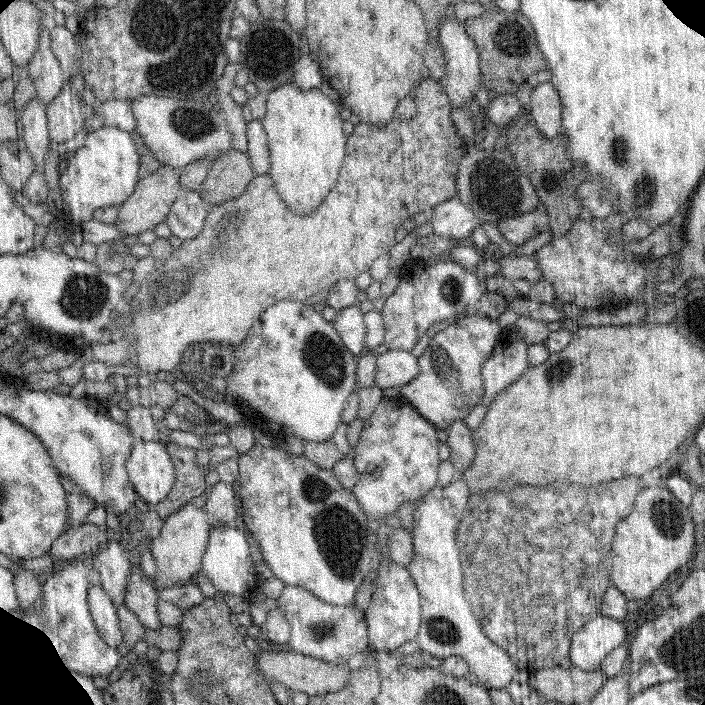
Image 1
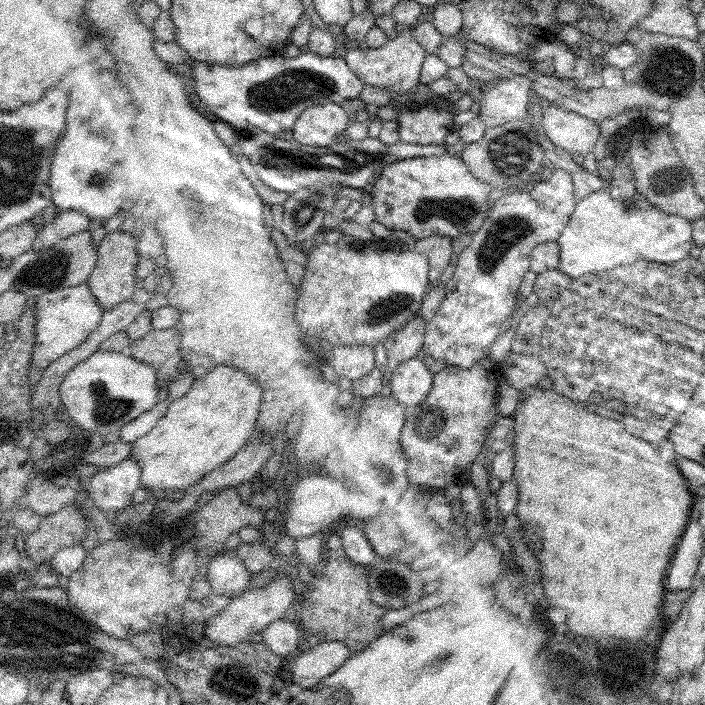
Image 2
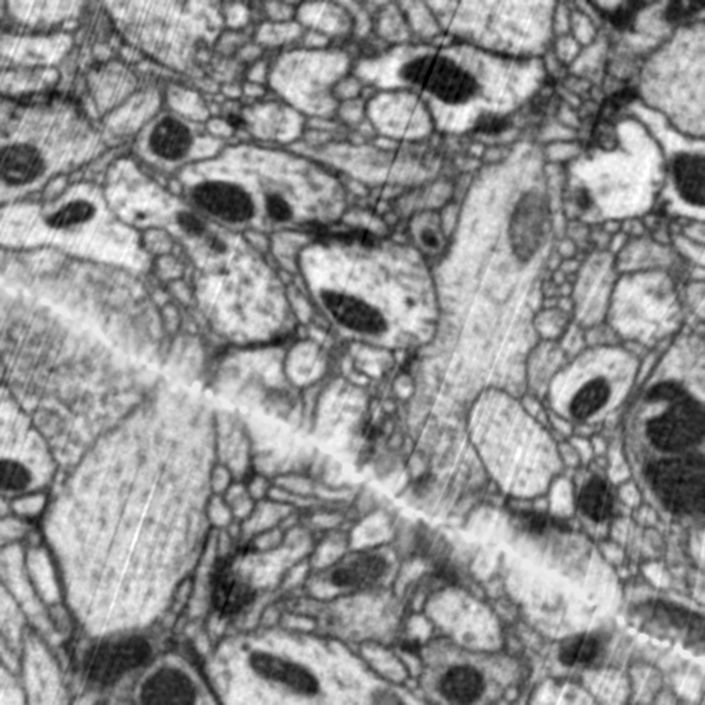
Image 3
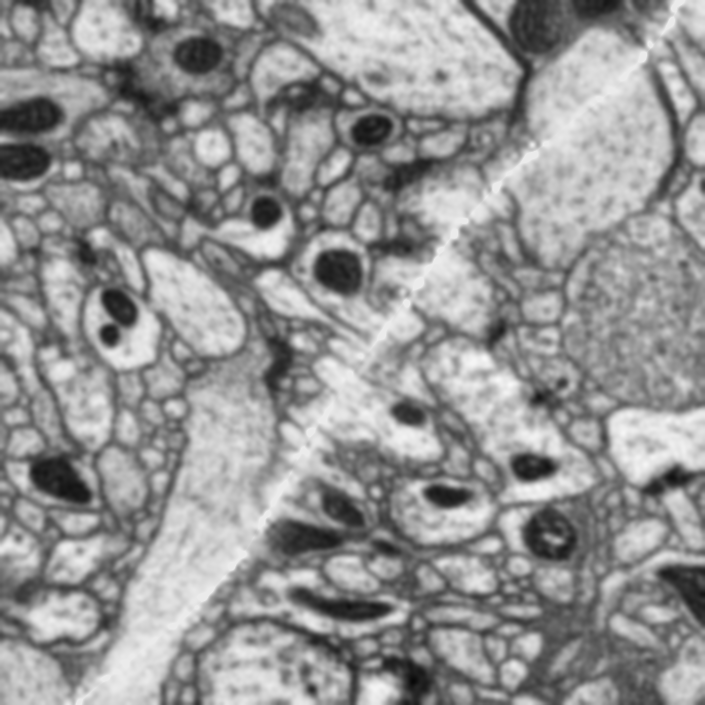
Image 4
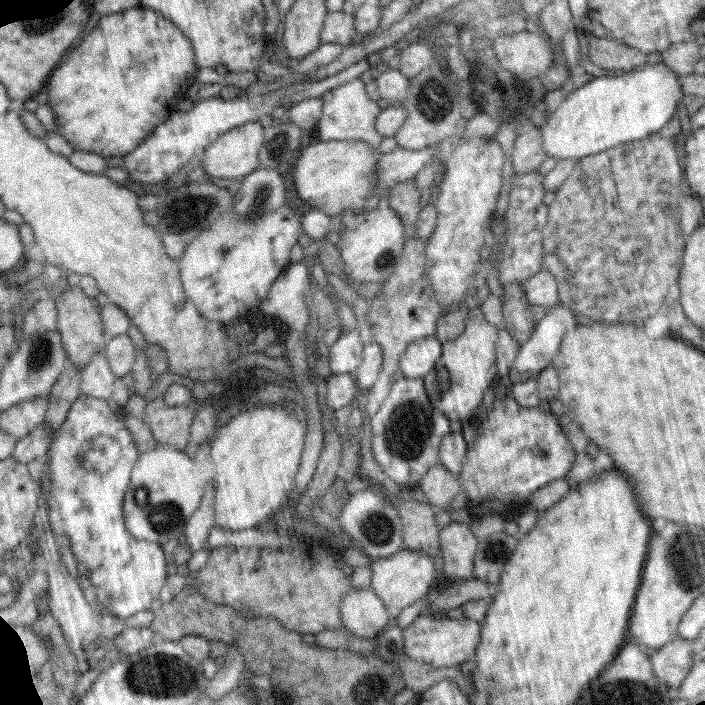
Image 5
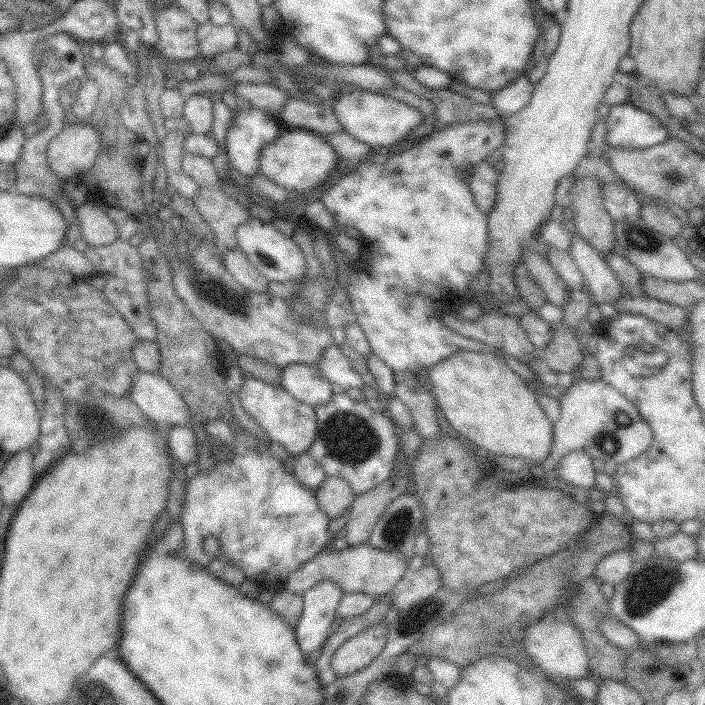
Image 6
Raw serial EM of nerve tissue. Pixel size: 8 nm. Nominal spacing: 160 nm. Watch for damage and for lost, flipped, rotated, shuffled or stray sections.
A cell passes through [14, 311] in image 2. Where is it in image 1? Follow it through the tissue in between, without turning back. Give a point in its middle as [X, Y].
[64, 121]

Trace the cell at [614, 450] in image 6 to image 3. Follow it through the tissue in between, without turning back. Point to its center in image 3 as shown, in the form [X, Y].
[595, 383]

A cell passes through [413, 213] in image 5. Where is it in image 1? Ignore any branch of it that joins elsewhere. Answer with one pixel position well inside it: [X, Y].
[325, 455]

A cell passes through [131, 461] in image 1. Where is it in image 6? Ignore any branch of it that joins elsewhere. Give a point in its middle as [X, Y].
[380, 121]

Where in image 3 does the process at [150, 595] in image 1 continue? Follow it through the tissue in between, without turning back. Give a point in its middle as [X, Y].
[272, 36]

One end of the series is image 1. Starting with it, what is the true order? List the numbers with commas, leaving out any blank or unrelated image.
1, 3, 2, 4, 5, 6

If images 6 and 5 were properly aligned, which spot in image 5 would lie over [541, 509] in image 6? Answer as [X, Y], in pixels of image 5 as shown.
[249, 568]

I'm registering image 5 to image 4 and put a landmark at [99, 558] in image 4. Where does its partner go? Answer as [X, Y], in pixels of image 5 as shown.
[41, 292]

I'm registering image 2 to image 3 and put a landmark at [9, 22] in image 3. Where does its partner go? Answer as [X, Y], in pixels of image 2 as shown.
[678, 32]

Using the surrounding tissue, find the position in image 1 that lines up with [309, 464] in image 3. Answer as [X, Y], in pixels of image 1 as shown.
[471, 312]

